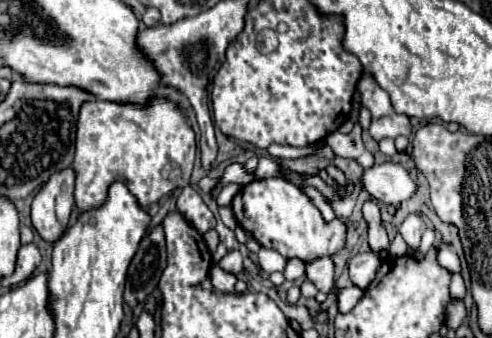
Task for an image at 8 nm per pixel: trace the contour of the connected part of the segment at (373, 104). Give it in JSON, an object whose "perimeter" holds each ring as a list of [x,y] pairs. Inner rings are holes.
{"perimeter":[[[365,74],[359,80],[359,92],[363,96],[361,104],[371,110],[371,128],[369,134],[375,140],[383,138],[397,138],[397,136],[409,136],[411,134],[411,124],[405,114],[397,114],[391,106],[389,94],[381,90],[375,80]]]}

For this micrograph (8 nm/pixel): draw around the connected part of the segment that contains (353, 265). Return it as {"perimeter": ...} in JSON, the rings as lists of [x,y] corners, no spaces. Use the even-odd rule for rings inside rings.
{"perimeter":[[[357,254],[349,260],[349,276],[355,286],[365,290],[371,284],[371,278],[375,278],[379,266],[381,260],[367,260],[367,254]]]}

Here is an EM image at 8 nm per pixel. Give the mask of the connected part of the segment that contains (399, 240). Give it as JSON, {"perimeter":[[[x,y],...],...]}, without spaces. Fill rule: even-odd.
{"perimeter":[[[397,233],[393,241],[390,243],[390,248],[389,248],[389,255],[391,258],[396,258],[396,257],[401,257],[405,256],[406,252],[408,250],[408,247],[403,240],[402,236]]]}

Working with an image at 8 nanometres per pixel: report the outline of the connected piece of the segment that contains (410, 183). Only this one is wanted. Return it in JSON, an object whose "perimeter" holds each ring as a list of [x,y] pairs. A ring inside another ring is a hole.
{"perimeter":[[[385,162],[375,164],[361,174],[361,186],[383,204],[399,204],[413,196],[417,190],[415,180],[407,174],[401,164]]]}

